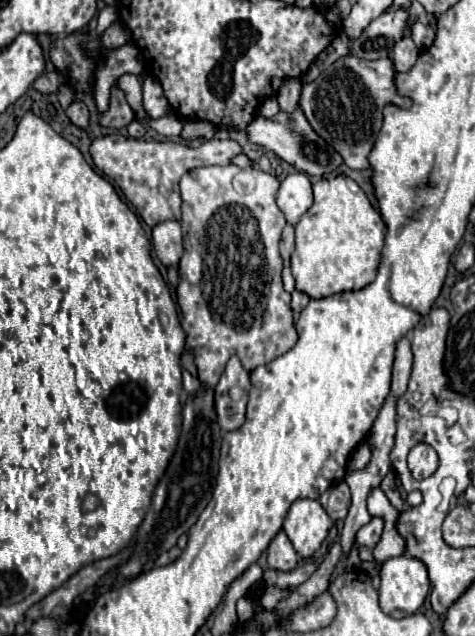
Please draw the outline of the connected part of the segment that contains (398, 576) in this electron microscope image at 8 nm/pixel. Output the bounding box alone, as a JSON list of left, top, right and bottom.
[378,555,430,617]

